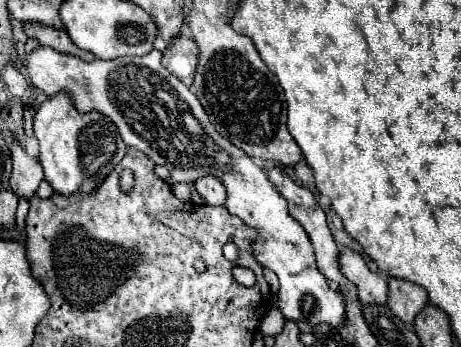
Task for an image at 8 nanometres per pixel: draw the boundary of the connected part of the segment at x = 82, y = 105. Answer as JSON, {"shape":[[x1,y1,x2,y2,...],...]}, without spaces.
{"shape":[[39,45,31,53,25,53,23,65,31,83,45,95,67,91,73,95,79,111,95,109,113,119,127,147,143,151,155,165,165,165,169,169,169,185,197,181,201,175,217,175,229,189,229,199,225,203,229,213,237,215,259,233,253,253,263,267,269,267,279,277,279,311,287,319,303,321,311,327,321,323,343,327,347,323,345,297,341,291,333,291,325,275,317,269,313,247,303,227,287,213,285,199,269,185,265,171,255,165,249,155,233,147,233,143,215,131,209,123,209,115,189,87,165,71,161,65,161,51,153,49,143,57,125,55,113,61,95,59,87,63,75,55]]}

